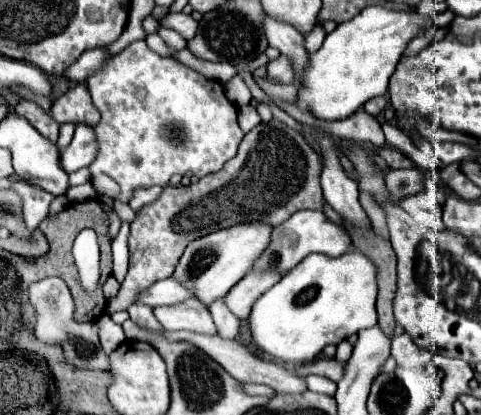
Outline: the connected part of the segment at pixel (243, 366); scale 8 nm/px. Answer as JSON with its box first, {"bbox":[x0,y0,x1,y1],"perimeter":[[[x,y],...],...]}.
{"bbox":[163,331,307,393],"perimeter":[[[163,331],[163,335],[171,341],[189,341],[193,345],[199,345],[201,351],[209,353],[209,357],[213,357],[231,377],[235,377],[237,381],[241,383],[263,383],[263,385],[269,385],[273,387],[277,393],[303,393],[307,391],[307,385],[305,385],[305,379],[297,377],[293,371],[289,371],[287,367],[275,363],[275,361],[265,361],[257,355],[253,355],[251,351],[247,351],[247,347],[243,347],[239,341],[233,341],[233,339],[223,339],[223,337],[209,337],[209,335],[195,335],[195,333],[183,333],[183,331],[177,331],[177,333],[169,333],[169,331]]]}

